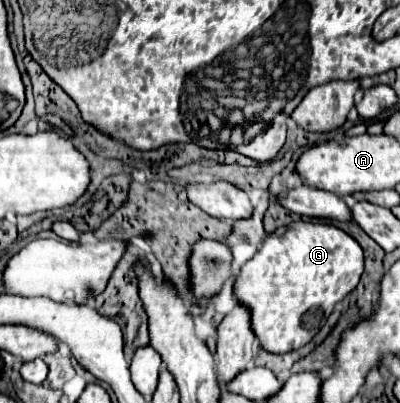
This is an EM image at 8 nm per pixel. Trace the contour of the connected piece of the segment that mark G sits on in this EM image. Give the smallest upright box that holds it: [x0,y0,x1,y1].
[233,221,363,355]

